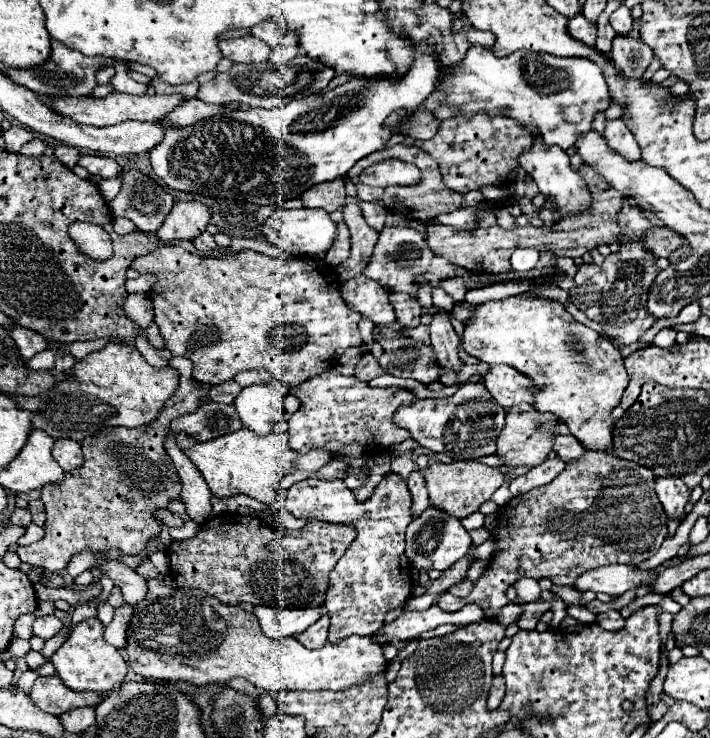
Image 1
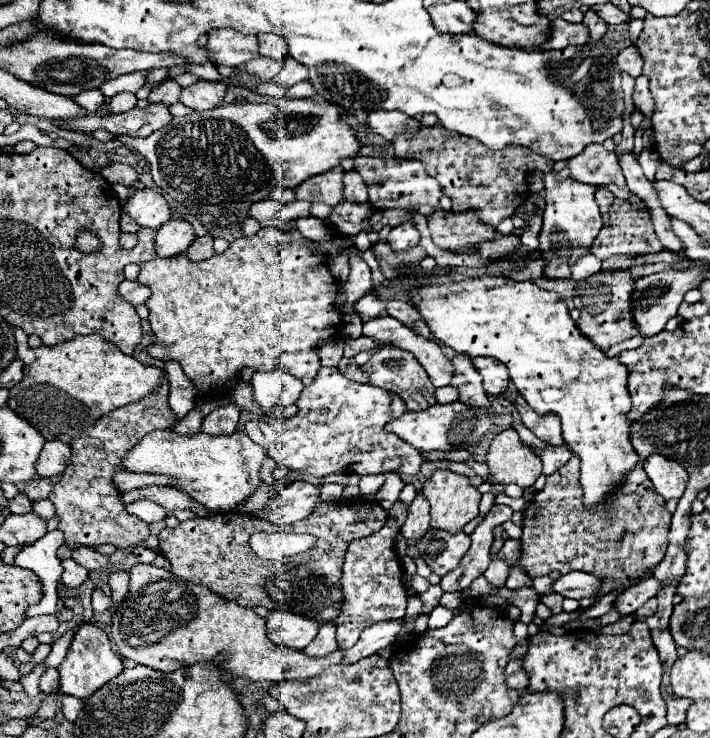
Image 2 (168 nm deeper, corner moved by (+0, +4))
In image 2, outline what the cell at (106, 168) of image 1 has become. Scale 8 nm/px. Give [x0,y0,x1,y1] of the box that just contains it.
[100,164,138,186]

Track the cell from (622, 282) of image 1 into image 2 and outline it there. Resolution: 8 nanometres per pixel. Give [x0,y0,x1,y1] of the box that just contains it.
[574,270,636,350]

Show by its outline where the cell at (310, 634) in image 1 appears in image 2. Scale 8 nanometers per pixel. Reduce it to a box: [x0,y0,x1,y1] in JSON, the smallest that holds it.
[304,624,340,656]

